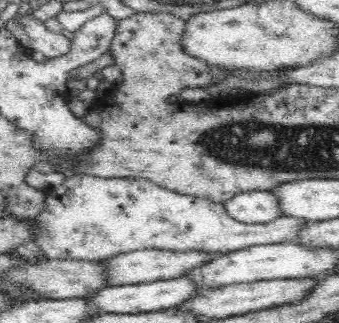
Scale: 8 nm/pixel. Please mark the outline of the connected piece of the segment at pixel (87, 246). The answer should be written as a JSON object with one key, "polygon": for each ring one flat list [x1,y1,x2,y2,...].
{"polygon":[[78,174,65,177,64,183,56,189,45,192,44,209,33,218,36,224,35,243,48,260,87,259,100,262,115,255,145,249,172,251,228,252,244,247,294,242,300,231,308,227,310,220,282,216,270,223,240,223,230,217,224,204,211,199,181,194,160,187,149,179,103,178]]}

